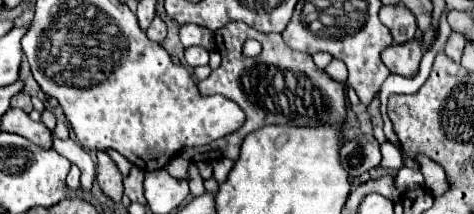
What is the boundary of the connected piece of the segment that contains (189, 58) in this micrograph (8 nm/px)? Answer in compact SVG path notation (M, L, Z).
M187 47L187 49L185 49L185 61L187 61L187 65L191 65L191 67L207 65L207 63L209 63L209 51L203 49L203 47Z

